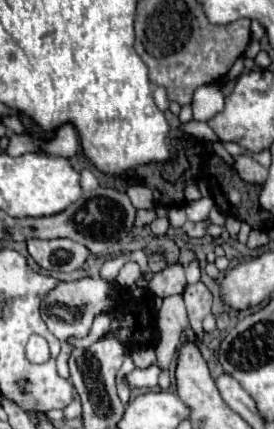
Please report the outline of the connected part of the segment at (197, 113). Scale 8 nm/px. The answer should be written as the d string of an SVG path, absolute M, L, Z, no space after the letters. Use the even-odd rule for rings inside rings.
M224 81L208 83L204 89L198 89L194 93L192 101L194 119L196 121L208 121L212 115L224 109Z

